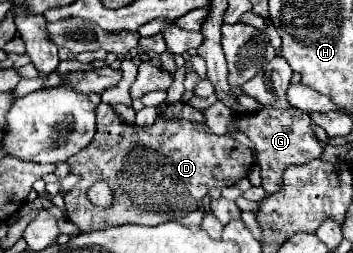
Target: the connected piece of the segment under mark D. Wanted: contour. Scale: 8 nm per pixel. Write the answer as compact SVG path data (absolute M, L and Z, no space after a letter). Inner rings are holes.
M98 104L96 136L68 164L74 174L82 176L64 196L66 220L76 224L80 232L120 224L158 226L164 222L178 222L196 232L204 218L202 198L210 188L234 186L240 178L248 176L254 160L250 148L236 140L222 140L202 122L166 120L158 116L150 128L140 128L136 124L122 124L108 104ZM100 180L108 182L114 190L114 204L110 208L94 206L86 198L88 186Z

